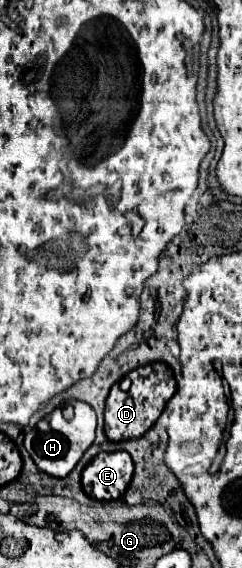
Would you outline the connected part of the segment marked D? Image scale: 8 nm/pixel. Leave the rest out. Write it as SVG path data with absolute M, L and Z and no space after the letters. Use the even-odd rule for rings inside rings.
M149 363L137 367L127 377L131 379L129 391L123 391L119 385L113 385L105 401L105 435L109 441L125 441L145 435L159 419L165 409L165 403L173 397L177 389L173 373L165 363Z

